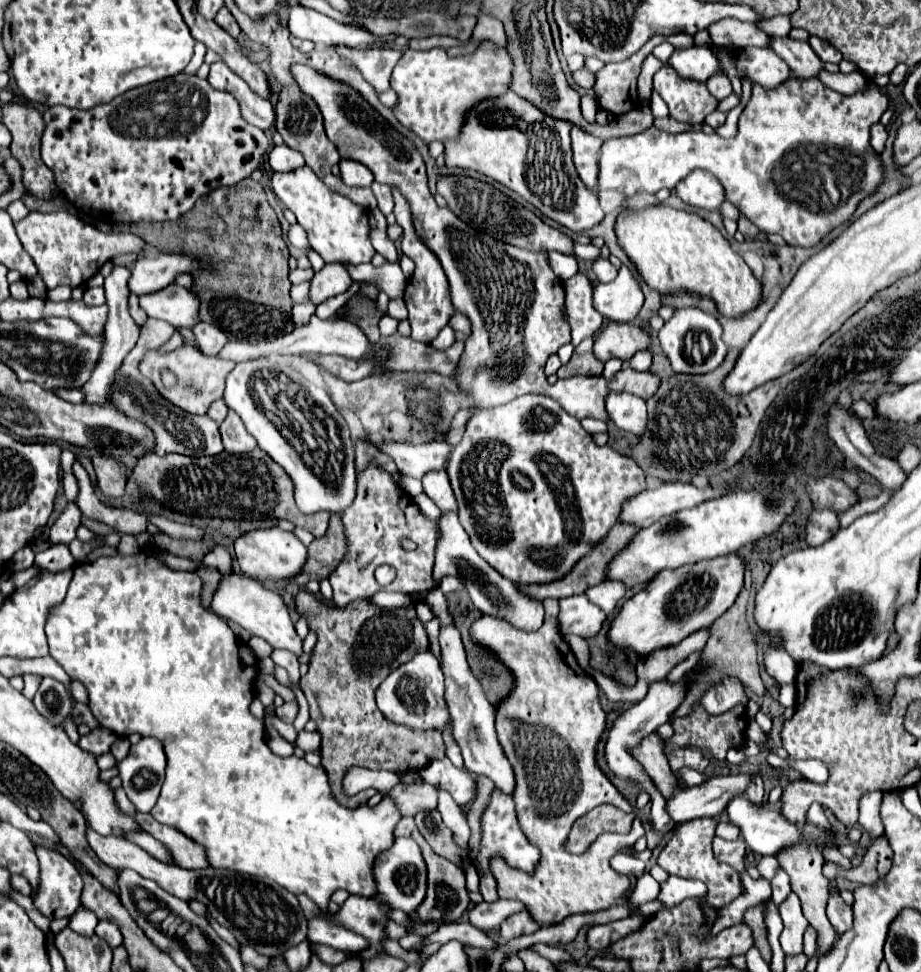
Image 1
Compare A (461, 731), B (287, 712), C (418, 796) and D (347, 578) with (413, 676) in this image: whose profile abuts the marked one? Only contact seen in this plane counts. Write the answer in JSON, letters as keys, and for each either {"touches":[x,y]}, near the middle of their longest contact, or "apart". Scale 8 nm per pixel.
{"A":{"touches":[444,694]},"B":"apart","C":"apart","D":"apart"}

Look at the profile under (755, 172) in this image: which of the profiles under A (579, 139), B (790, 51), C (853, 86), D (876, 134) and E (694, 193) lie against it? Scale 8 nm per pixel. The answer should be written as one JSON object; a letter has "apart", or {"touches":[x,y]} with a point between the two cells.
{"A":{"touches":[597,165]},"B":{"touches":[803,77]},"C":{"touches":[842,93]},"D":{"touches":[869,139]},"E":{"touches":[709,173]}}

